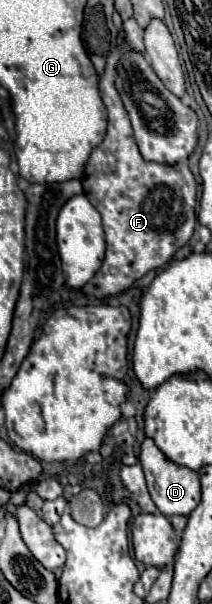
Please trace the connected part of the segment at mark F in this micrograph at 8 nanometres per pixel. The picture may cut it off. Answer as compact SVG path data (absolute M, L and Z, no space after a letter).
M134 19L124 21L122 31L124 37L118 37L114 51L108 57L106 71L100 79L100 95L108 109L108 131L104 141L92 151L82 177L84 193L102 215L106 233L104 263L90 283L84 285L84 293L94 297L122 293L150 269L164 267L172 255L188 243L196 223L196 181L188 169L188 161L180 161L174 167L148 163L142 159L132 137L130 119L122 107L114 79L118 75L118 61L122 53L134 49L144 53L144 43L142 29L138 23L134 23Z

